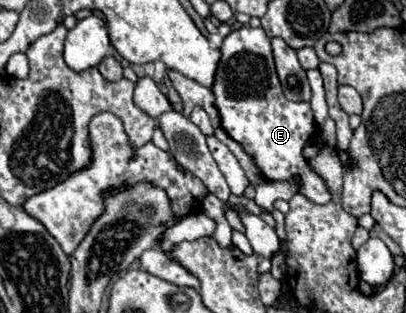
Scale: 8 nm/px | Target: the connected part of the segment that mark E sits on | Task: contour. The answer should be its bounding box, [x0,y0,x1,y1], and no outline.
[212,27,332,205]

